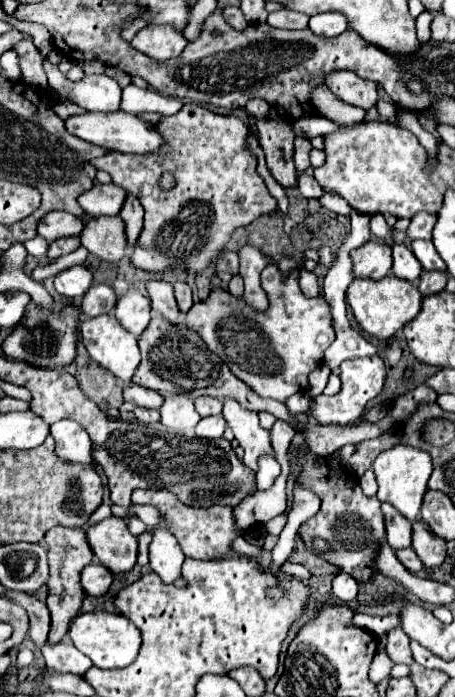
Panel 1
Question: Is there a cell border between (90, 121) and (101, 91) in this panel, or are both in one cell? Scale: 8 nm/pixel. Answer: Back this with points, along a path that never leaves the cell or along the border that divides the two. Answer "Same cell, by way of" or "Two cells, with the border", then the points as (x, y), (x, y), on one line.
Two cells, with the border (87, 111), (109, 113), (118, 112), (120, 109)

